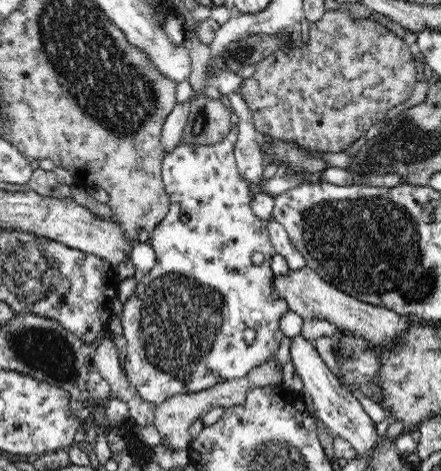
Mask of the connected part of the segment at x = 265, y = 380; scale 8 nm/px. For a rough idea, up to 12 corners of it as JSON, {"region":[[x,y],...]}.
{"region":[[275,360],[156,405],[162,444],[186,450],[190,425],[212,407],[245,405],[253,386],[277,385]]}

